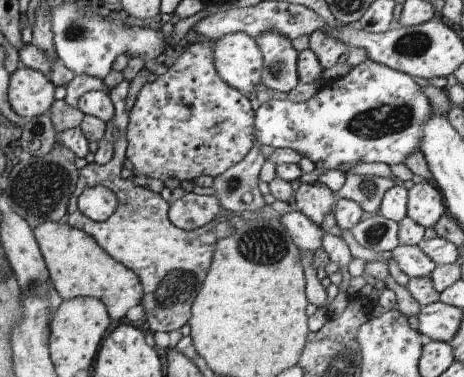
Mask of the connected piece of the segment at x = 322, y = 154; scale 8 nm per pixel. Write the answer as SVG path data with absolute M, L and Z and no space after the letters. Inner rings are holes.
M367 59L363 64L353 67L345 76L326 82L318 93L305 102L270 99L258 105L257 140L276 149L291 148L302 157L313 160L319 170L328 171L340 168L343 164L357 162L383 162L393 166L407 160L411 152L420 150L423 126L431 114L431 108L423 88L411 76Z

